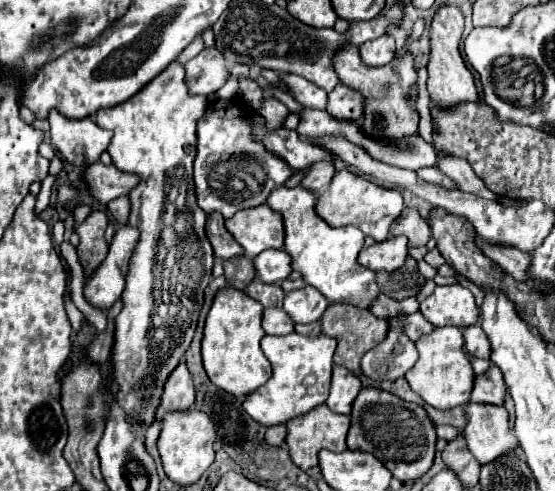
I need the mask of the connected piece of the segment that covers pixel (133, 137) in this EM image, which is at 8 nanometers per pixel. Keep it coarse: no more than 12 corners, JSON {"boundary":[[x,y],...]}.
{"boundary":[[174,60],[94,120],[140,176],[118,402],[154,422],[212,276],[192,162],[206,96]]}

